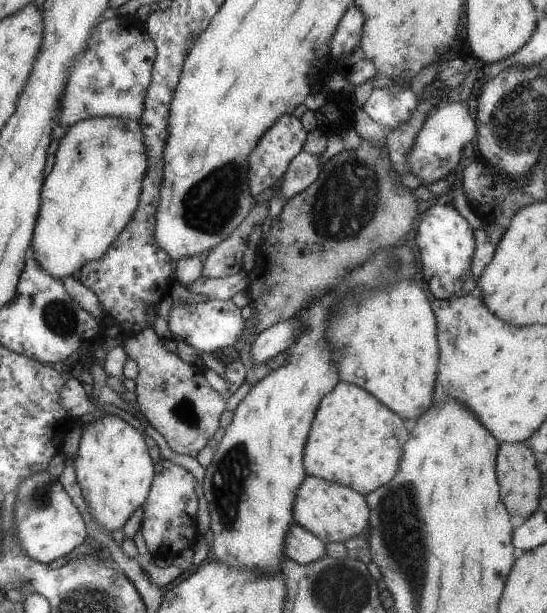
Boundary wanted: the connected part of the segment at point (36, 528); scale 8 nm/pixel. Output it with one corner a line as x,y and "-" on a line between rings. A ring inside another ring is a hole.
47,471
33,473
20,482
16,498
16,537
22,551
34,561
44,565
69,554
87,538
86,526
80,512
70,501
69,495

